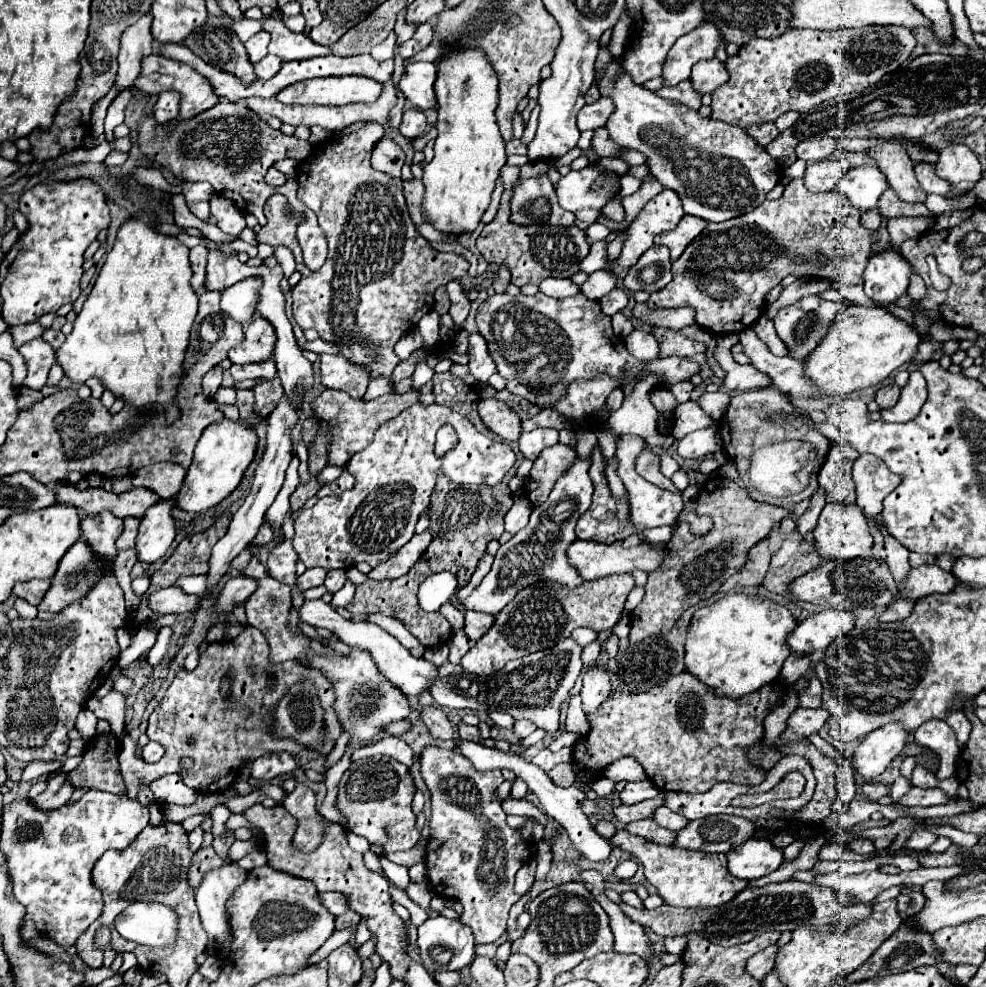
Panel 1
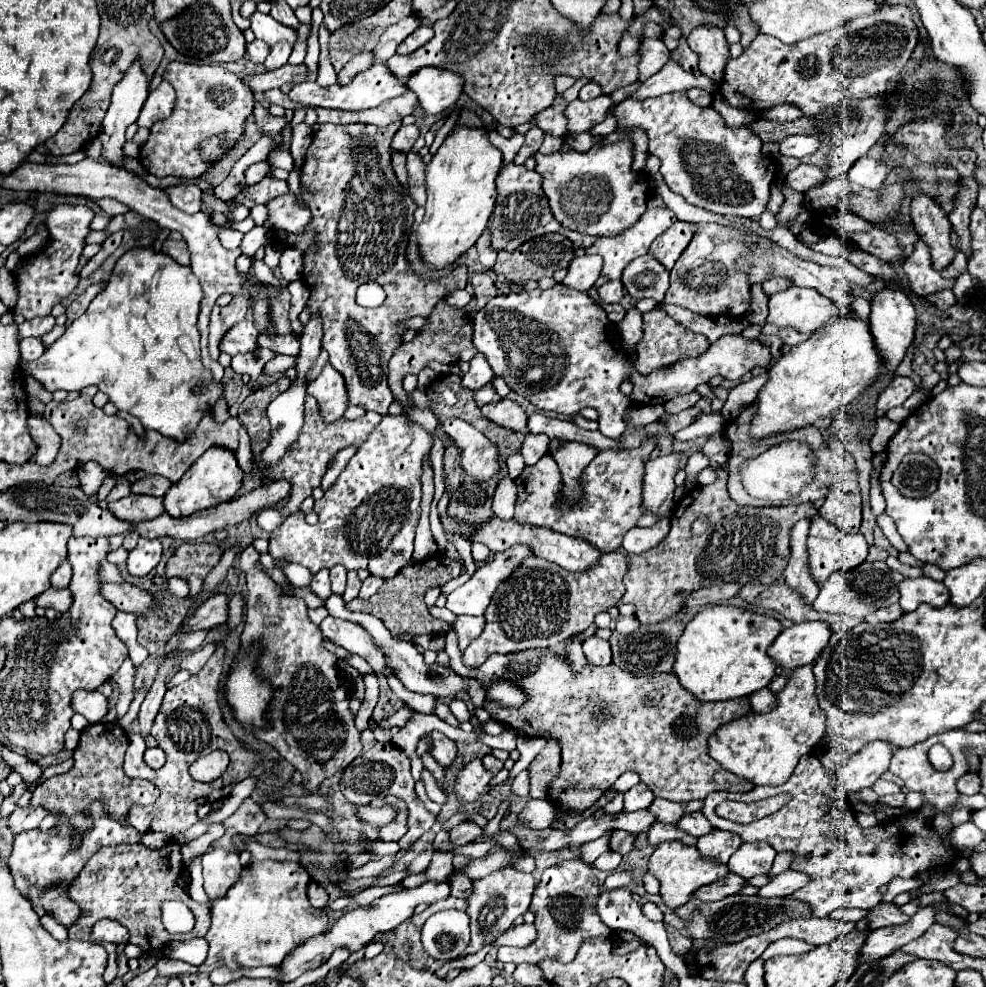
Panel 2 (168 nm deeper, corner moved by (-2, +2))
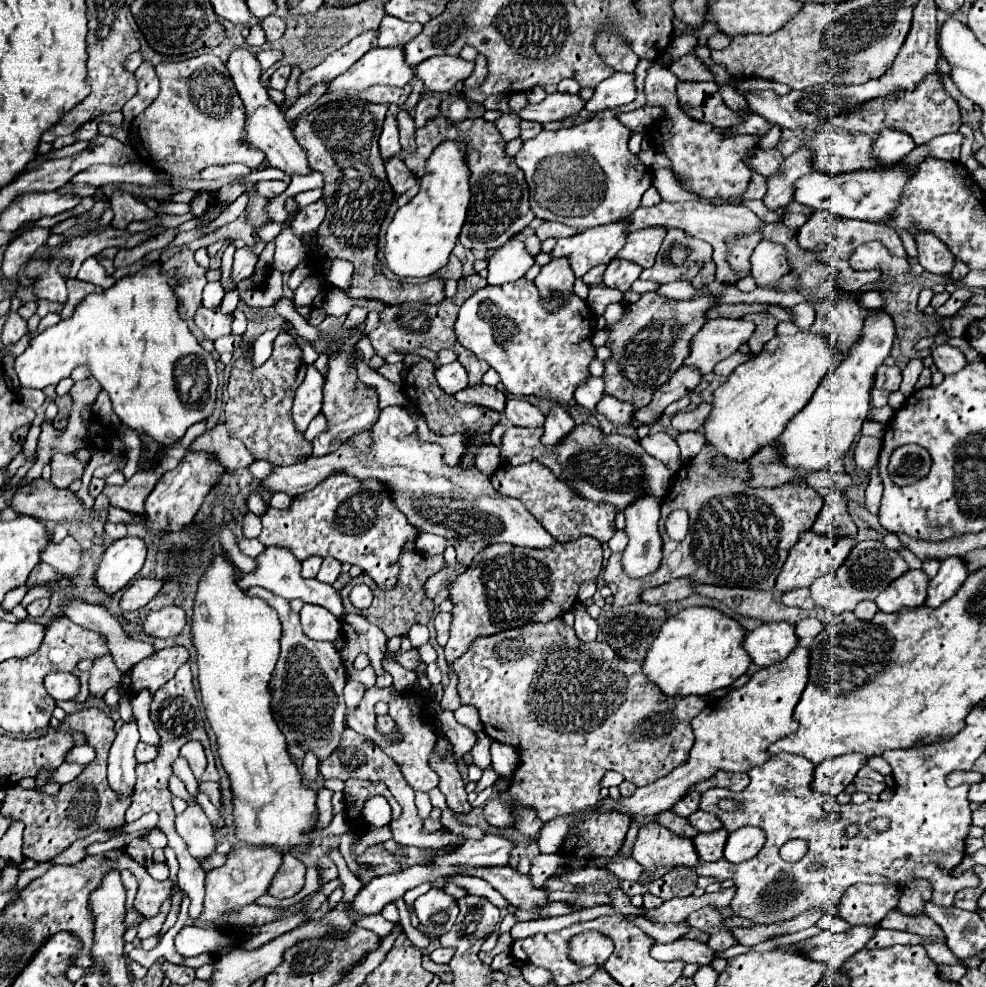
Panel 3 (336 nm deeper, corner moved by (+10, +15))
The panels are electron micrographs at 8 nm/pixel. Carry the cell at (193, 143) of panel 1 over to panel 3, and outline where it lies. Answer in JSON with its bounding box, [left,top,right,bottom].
[274,228,306,272]

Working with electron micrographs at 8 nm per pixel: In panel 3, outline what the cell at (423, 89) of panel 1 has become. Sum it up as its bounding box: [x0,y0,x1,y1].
[416,56,474,92]

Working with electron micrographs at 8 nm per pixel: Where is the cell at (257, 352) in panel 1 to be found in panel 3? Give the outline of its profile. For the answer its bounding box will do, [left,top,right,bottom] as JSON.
[194,306,232,340]

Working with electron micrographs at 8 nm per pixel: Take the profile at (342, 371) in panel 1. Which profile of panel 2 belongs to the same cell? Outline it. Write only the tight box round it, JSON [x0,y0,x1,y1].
[308,363,350,423]

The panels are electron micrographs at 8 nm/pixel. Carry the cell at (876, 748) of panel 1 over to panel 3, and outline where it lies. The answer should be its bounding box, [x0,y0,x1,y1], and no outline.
[810,752,866,798]

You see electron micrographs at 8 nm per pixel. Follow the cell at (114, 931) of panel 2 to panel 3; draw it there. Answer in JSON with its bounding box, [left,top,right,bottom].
[120,870,138,910]

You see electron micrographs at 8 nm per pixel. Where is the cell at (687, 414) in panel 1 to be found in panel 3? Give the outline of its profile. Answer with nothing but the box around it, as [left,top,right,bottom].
[640,432,680,472]

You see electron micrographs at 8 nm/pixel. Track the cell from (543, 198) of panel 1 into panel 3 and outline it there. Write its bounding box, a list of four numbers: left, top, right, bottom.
[400,114,534,250]

